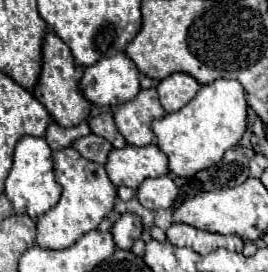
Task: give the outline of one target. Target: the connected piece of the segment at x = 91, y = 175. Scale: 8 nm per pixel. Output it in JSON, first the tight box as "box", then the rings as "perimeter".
{"box":[37,146,117,250],"perimeter":[[[71,146],[55,150],[53,162],[55,162],[55,178],[63,186],[63,194],[55,208],[37,218],[37,244],[41,248],[61,250],[75,244],[75,240],[79,240],[83,234],[95,230],[101,224],[101,220],[109,216],[117,200],[117,188],[111,184],[101,164],[85,160]]]}

